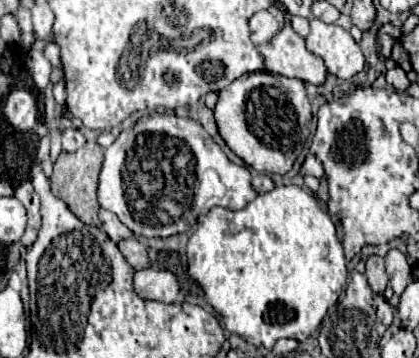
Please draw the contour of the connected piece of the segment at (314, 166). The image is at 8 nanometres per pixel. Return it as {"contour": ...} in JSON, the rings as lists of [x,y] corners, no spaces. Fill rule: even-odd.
{"contour":[[[307,155],[305,163],[301,165],[301,175],[315,175],[321,181],[325,177],[325,169],[315,155]]]}

